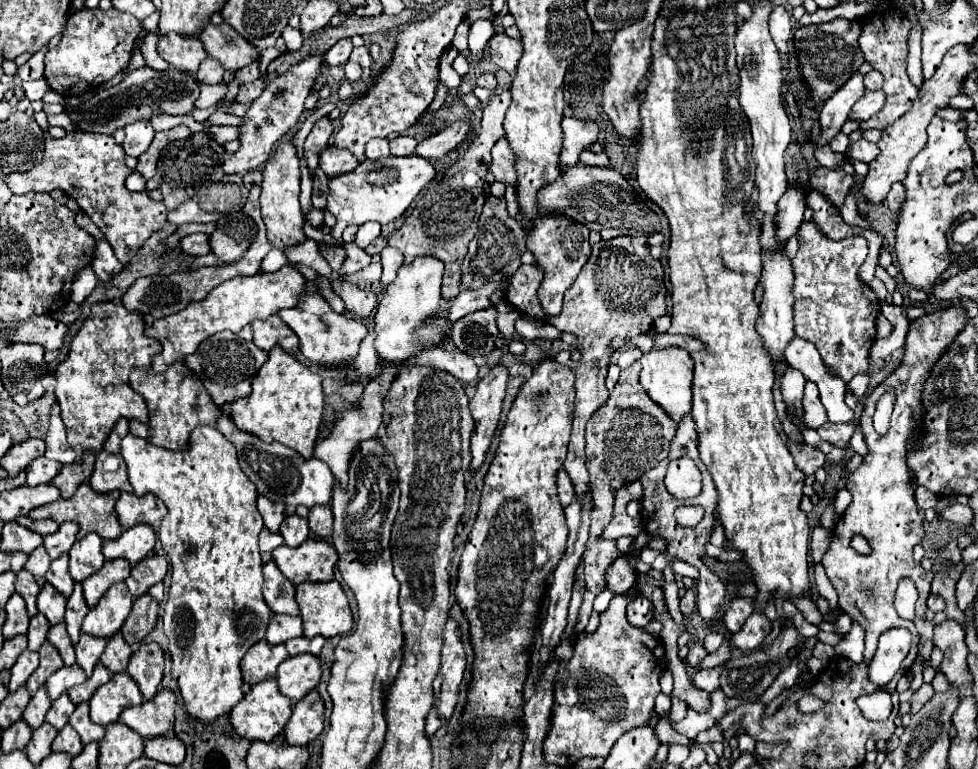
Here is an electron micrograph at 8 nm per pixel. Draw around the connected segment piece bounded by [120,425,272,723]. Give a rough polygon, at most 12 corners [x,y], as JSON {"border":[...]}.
{"border":[[210,425],[128,433],[134,493],[168,507],[162,617],[186,713],[242,699],[264,637],[256,487]]}

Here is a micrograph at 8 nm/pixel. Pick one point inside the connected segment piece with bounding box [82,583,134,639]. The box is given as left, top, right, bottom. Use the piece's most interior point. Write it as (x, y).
(105, 619)

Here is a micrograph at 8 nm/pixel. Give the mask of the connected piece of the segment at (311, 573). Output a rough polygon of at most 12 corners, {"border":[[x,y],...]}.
{"border":[[324,539],[276,547],[272,557],[294,585],[334,579],[336,549]]}

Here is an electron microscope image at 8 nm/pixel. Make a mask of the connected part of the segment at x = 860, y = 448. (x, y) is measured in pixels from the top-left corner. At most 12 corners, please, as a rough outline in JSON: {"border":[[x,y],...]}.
{"border":[[858,423],[850,439],[850,449],[858,455],[866,455],[868,447]]}

